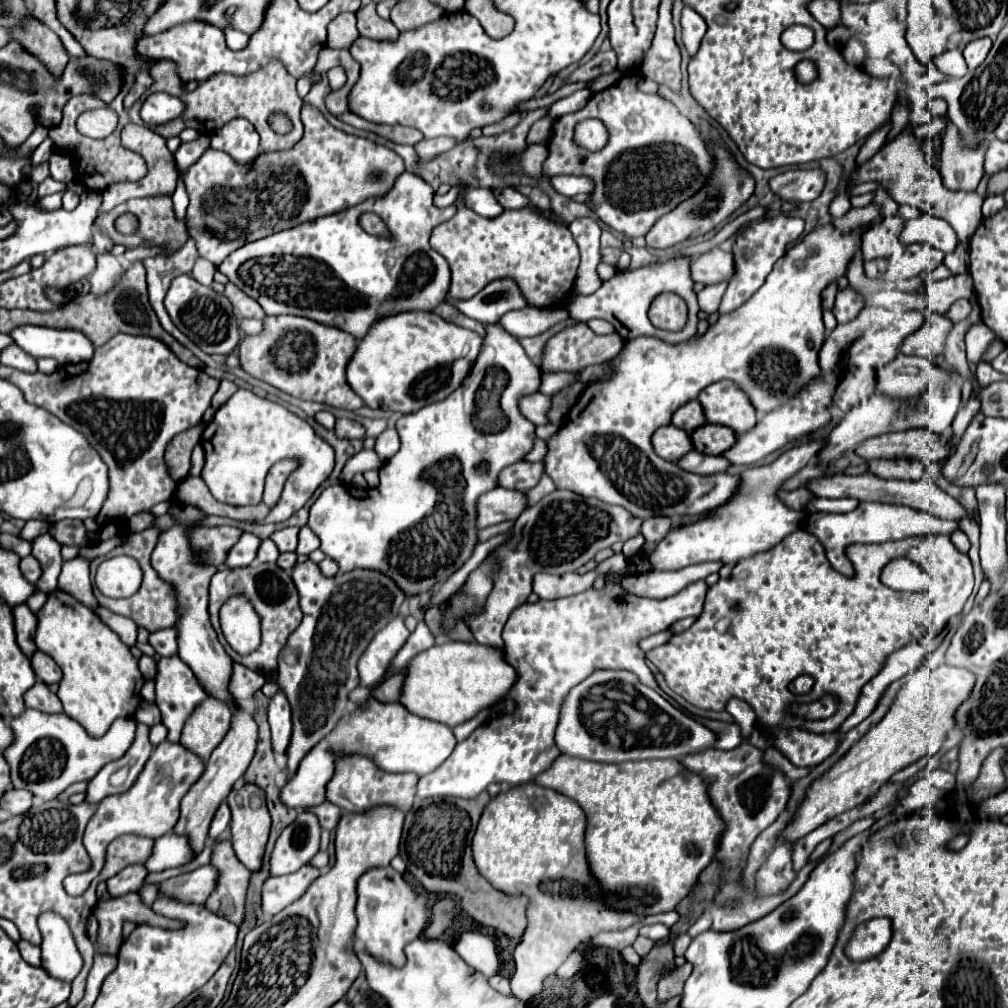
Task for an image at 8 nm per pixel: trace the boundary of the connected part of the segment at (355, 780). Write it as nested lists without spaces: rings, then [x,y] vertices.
[[[349,756],[349,758],[341,758],[337,762],[335,776],[327,784],[327,800],[347,812],[367,812],[377,806],[393,806],[403,812],[409,812],[409,806],[413,806],[413,802],[415,802],[417,782],[419,782],[419,776],[413,772],[385,774],[369,758]]]

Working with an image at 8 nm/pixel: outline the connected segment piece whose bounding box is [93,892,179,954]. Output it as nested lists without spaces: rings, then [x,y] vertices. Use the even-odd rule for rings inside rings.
[[[129,892],[123,898],[115,900],[99,900],[94,907],[93,915],[99,920],[99,940],[97,940],[97,952],[103,954],[117,954],[119,946],[123,942],[123,924],[151,924],[151,926],[163,926],[163,928],[177,928],[179,922],[163,920],[163,916],[157,916],[149,906],[143,904],[139,892]]]

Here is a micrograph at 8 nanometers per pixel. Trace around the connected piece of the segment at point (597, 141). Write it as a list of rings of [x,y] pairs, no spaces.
[[[589,118],[589,120],[583,120],[577,124],[577,130],[575,130],[577,146],[593,152],[593,150],[603,150],[607,140],[609,140],[609,130],[601,120]]]

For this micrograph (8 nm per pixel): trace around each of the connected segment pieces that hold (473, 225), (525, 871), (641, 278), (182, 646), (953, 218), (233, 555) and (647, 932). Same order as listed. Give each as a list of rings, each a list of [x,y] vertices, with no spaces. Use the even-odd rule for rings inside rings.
[[[461,206],[457,214],[445,222],[439,224],[431,234],[431,248],[437,250],[451,266],[451,288],[449,296],[453,300],[469,300],[477,292],[481,292],[491,280],[511,276],[521,284],[521,292],[527,298],[531,306],[561,306],[569,292],[575,286],[575,276],[579,268],[579,246],[573,240],[573,234],[565,228],[541,218],[535,208],[523,210],[504,210],[497,218],[483,218]]]
[[[525,784],[511,788],[509,792],[503,792],[495,796],[475,830],[473,836],[473,860],[481,876],[503,894],[509,896],[527,896],[527,938],[523,938],[521,946],[515,948],[515,974],[511,978],[511,990],[519,1000],[531,1000],[535,994],[541,992],[543,982],[547,976],[551,976],[565,960],[567,956],[577,950],[581,944],[591,942],[599,932],[613,932],[613,930],[627,930],[629,926],[643,920],[641,914],[633,914],[627,910],[615,910],[611,904],[605,902],[605,890],[601,890],[601,884],[597,878],[593,878],[593,872],[587,864],[585,854],[585,826],[587,818],[585,812],[573,802],[569,796],[539,786],[539,784]]]
[[[671,256],[665,262],[655,262],[637,270],[625,270],[625,272],[617,272],[611,280],[603,282],[601,288],[589,296],[579,296],[569,308],[569,316],[573,320],[579,322],[587,322],[591,318],[603,318],[607,322],[611,322],[617,330],[617,334],[623,340],[629,338],[639,338],[639,336],[653,336],[653,338],[661,338],[669,344],[677,344],[677,342],[687,342],[689,338],[693,338],[697,334],[697,322],[699,322],[699,304],[697,304],[697,294],[693,290],[695,282],[689,274],[689,266],[693,264],[691,256]],[[661,292],[675,292],[675,294],[693,294],[693,302],[689,304],[689,322],[685,326],[685,330],[681,332],[667,332],[667,330],[659,330],[655,328],[649,318],[647,318],[647,308],[651,304],[651,300],[655,298],[655,294]]]
[[[173,498],[171,502],[173,502],[171,514],[175,514],[179,522],[159,536],[159,542],[157,542],[153,556],[151,556],[151,564],[163,580],[167,580],[175,586],[177,600],[181,604],[181,620],[175,624],[177,632],[179,632],[179,656],[197,674],[197,680],[201,682],[201,686],[205,686],[205,692],[211,698],[217,698],[217,700],[225,702],[229,708],[233,708],[237,702],[235,696],[229,692],[229,682],[231,682],[231,674],[233,674],[233,660],[225,652],[225,648],[219,644],[217,632],[213,630],[211,622],[209,622],[209,612],[207,612],[207,602],[209,602],[207,588],[209,588],[209,580],[217,572],[217,568],[209,566],[209,564],[201,564],[199,558],[191,552],[189,540],[185,536],[187,526],[193,526],[203,516],[203,512],[193,508],[193,506],[177,502],[177,498]]]
[[[909,122],[903,128],[903,132],[889,142],[889,146],[883,146],[867,162],[857,164],[853,168],[849,180],[851,180],[851,184],[877,182],[879,188],[887,190],[897,204],[909,204],[909,206],[919,208],[921,212],[927,212],[927,214],[933,214],[937,218],[947,220],[955,228],[961,246],[967,246],[969,244],[969,238],[973,236],[973,230],[977,230],[977,226],[983,220],[983,214],[981,214],[983,198],[977,192],[951,192],[951,190],[943,188],[941,176],[939,176],[937,168],[933,168],[927,162],[925,150],[921,148],[923,142],[913,132],[915,126],[917,124]]]
[[[245,532],[245,534],[239,538],[239,542],[231,548],[225,566],[229,566],[229,568],[241,568],[241,566],[253,564],[255,558],[257,558],[259,546],[261,546],[261,538],[255,536],[255,534]]]
[[[649,924],[649,926],[641,928],[641,934],[647,936],[647,938],[651,938],[655,942],[655,940],[665,938],[669,934],[669,928],[665,924]]]

